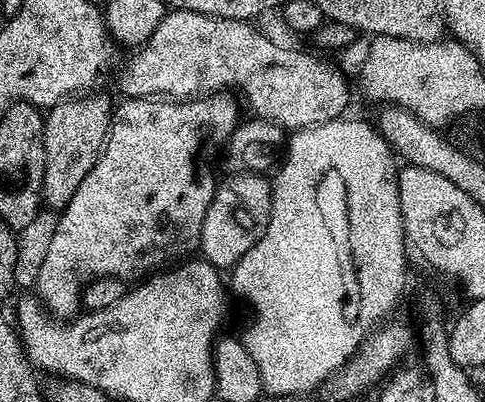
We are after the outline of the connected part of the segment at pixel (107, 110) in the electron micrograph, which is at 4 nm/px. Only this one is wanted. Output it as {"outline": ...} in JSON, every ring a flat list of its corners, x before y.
{"outline":[[88,92,83,96,69,96,47,111,44,120,44,193,42,202,47,209,49,206,53,212,59,212,64,209,66,204,70,204,70,196,74,196,74,192,78,192,78,184,82,184,82,180,86,180,86,172,90,172,90,168,94,168,100,151,104,148,104,142,108,138,108,129,112,126,114,102,111,102,106,95,96,93,100,92]]}

